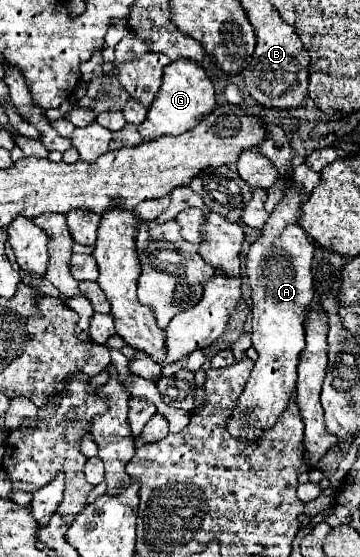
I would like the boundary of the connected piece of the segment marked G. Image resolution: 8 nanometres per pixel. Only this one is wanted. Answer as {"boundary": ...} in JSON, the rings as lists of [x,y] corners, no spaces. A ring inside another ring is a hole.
{"boundary":[[[186,59],[172,61],[164,69],[162,87],[148,107],[148,117],[142,125],[138,125],[138,133],[144,137],[144,141],[152,141],[162,135],[182,135],[190,131],[216,107],[214,93],[214,85],[202,67],[196,67],[196,63],[188,63]]]}

